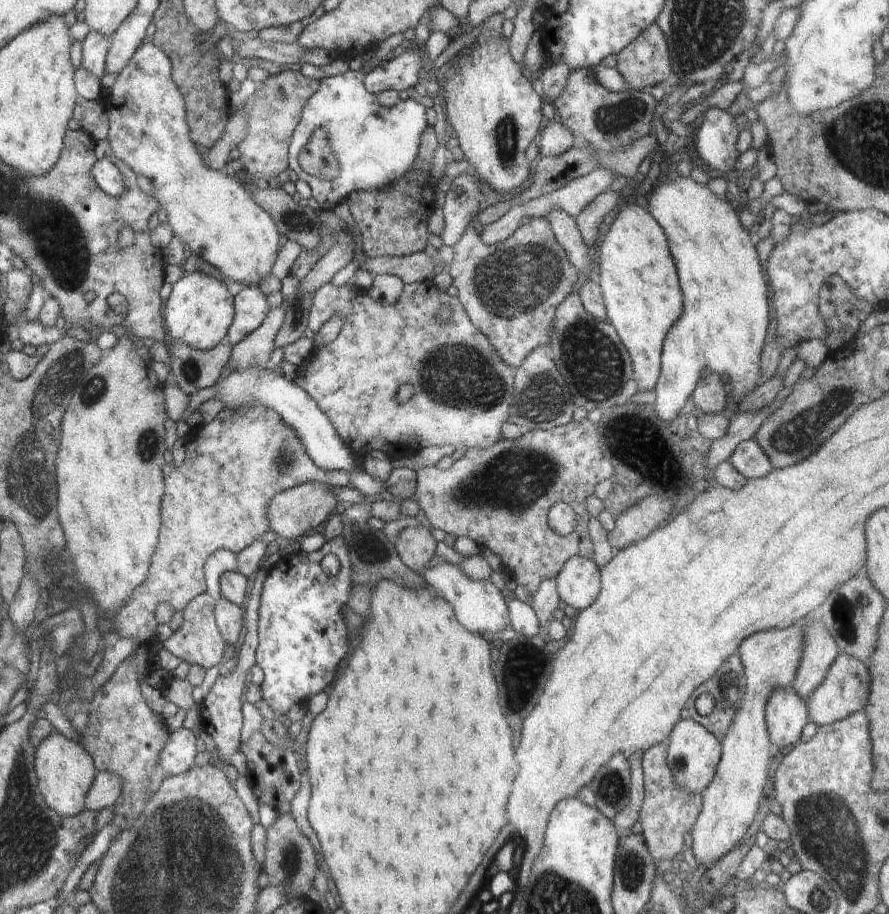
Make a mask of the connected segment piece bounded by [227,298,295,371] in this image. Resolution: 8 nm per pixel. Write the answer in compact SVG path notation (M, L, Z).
M284 298L278 308L272 308L266 316L266 320L246 336L244 340L233 345L232 357L230 358L227 371L244 370L250 366L269 365L270 354L273 351L276 334L279 332L284 314L288 310L288 301L295 301L295 298Z

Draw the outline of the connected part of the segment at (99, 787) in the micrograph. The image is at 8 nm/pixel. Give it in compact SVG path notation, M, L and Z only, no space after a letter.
M98 772L97 781L93 782L93 788L86 798L86 809L100 813L104 808L118 803L122 794L122 778L112 772Z

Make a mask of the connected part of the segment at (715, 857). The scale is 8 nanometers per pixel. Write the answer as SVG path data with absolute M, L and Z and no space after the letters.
M809 617L788 628L762 630L748 636L737 649L744 666L747 694L732 724L721 739L721 756L712 782L702 792L702 808L692 826L692 852L700 866L714 866L726 852L745 839L744 834L759 812L760 799L768 784L771 760L769 736L764 722L766 705L776 688L791 686L806 650L806 626Z

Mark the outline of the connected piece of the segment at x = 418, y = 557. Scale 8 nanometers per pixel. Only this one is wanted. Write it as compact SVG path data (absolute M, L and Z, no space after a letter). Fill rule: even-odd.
M426 523L404 528L393 543L402 563L415 573L421 573L436 553L437 542Z

